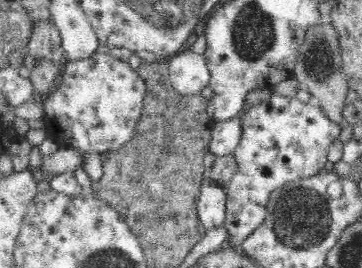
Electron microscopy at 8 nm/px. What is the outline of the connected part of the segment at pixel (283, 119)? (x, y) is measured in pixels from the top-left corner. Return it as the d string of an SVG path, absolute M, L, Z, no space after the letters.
M271 92L271 95L257 105L246 105L237 115L240 121L240 140L236 145L232 156L236 161L236 172L231 176L225 187L226 192L226 218L224 221L224 232L226 233L226 244L228 247L239 248L258 227L263 225L267 219L269 197L275 189L281 189L283 185L299 179L309 179L324 171L327 163L327 151L338 139L339 125L333 123L325 114L324 110L308 103L301 103L294 97L283 97Z

